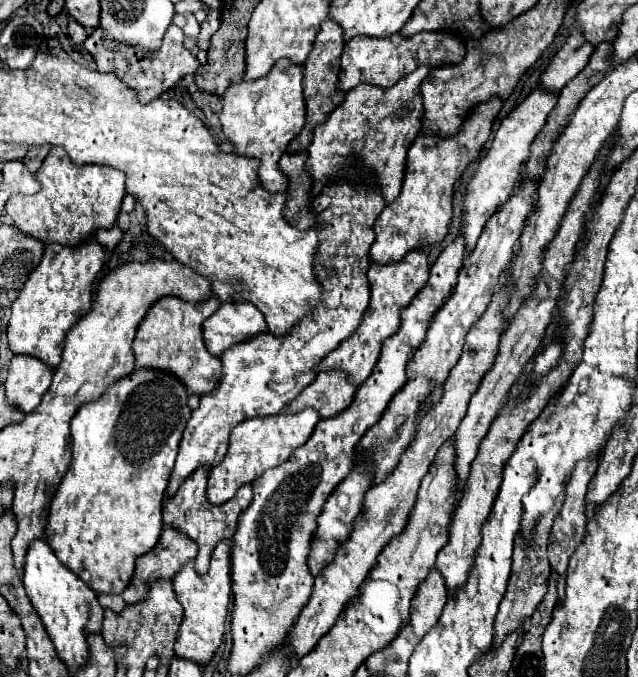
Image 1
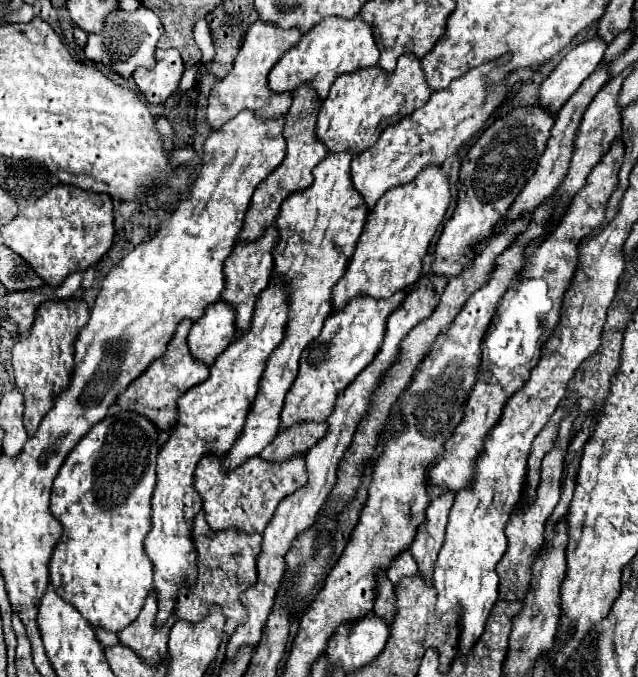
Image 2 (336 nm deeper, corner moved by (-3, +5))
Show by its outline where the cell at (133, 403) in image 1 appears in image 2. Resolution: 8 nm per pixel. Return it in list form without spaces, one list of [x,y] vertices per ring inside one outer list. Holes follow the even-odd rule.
[[[120,411],[112,417],[98,421],[70,451],[52,487],[50,509],[62,523],[62,537],[50,557],[50,583],[56,593],[74,605],[94,627],[108,631],[122,631],[130,625],[146,595],[154,589],[154,567],[144,549],[144,537],[150,531],[150,499],[156,487],[156,457],[160,429],[136,411]]]

